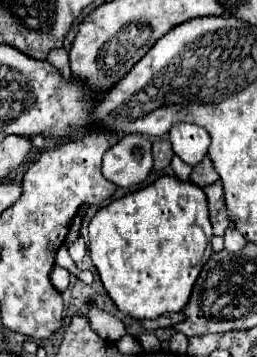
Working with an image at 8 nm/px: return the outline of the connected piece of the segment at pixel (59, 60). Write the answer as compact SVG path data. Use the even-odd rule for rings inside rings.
M56 48L54 52L50 52L50 54L48 54L48 62L52 62L52 64L62 72L64 78L68 78L68 76L72 74L70 64L68 64L68 52L66 52L64 48Z

